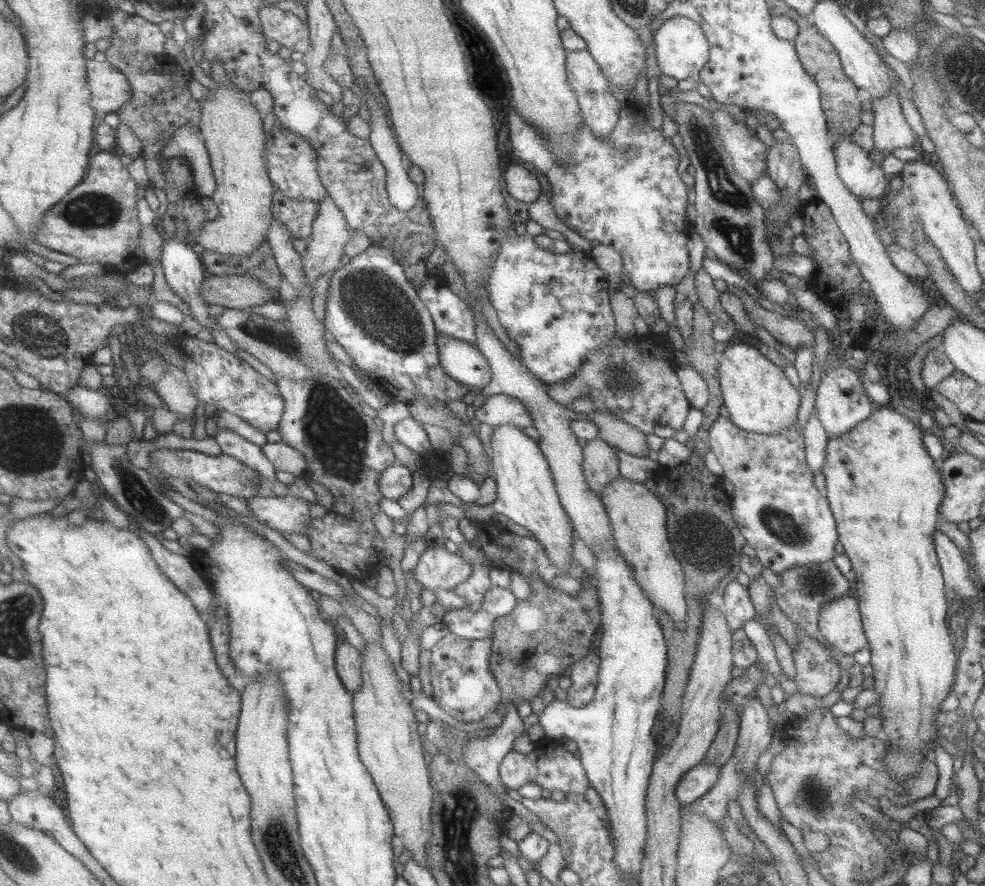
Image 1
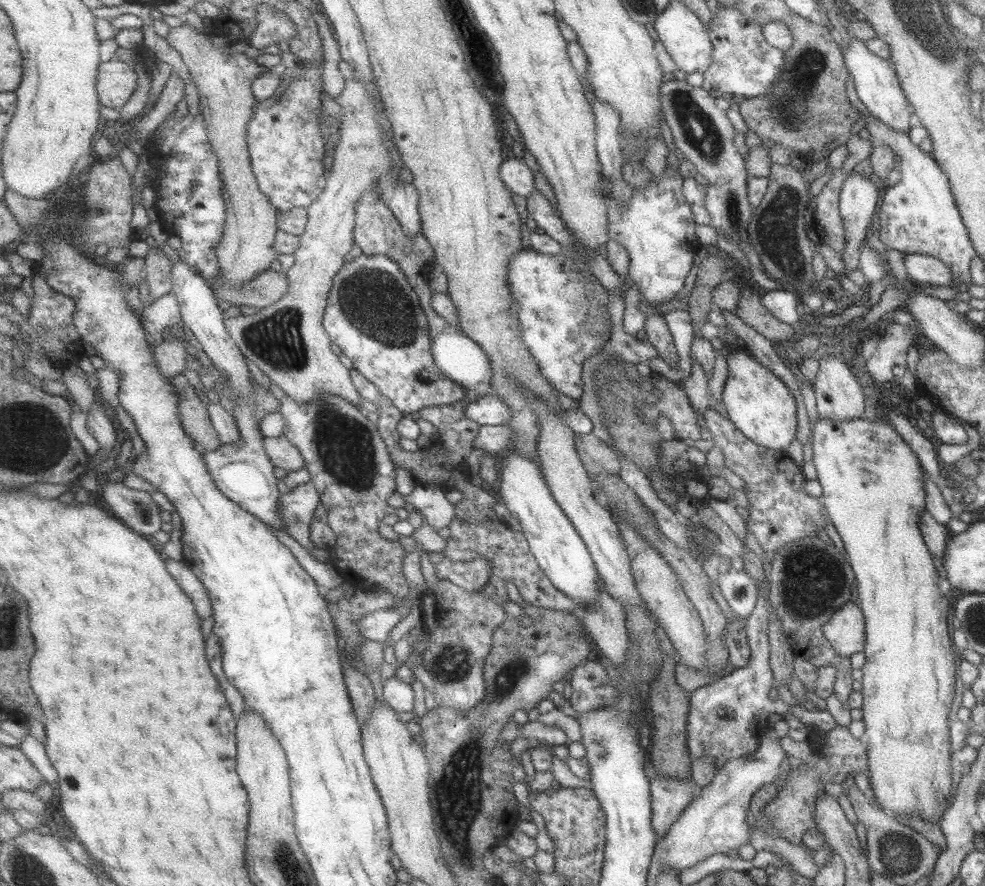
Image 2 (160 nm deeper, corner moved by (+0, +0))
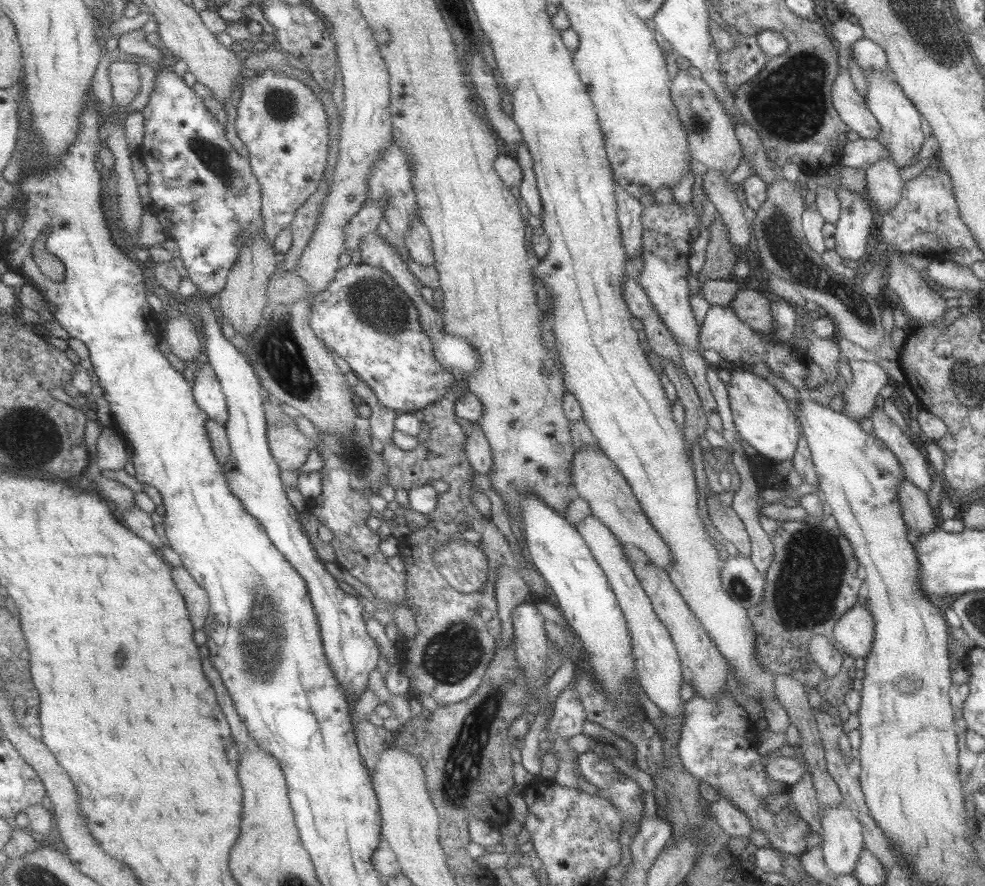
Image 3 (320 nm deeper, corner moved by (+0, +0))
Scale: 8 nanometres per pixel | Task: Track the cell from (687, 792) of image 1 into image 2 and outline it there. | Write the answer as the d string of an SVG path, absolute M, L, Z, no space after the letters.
M653 776L650 780L650 823L655 838L662 839L683 809L695 798L693 782Z

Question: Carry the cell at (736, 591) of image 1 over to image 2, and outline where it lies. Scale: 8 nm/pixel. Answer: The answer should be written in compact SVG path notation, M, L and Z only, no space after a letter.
M730 568L725 574L719 575L718 588L736 616L746 618L754 609L757 587L753 578L744 571L737 572Z

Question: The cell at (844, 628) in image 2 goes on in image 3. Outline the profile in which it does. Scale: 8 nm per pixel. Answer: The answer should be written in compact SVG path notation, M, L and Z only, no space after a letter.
M856 604L837 619L831 632L847 658L865 659L873 643L873 628L874 620L869 609Z

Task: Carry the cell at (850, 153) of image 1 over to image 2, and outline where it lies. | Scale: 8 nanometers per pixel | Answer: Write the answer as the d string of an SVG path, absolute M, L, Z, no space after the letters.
M853 172L845 177L838 196L838 213L844 230L845 246L842 250L842 260L846 274L859 267L859 247L866 240L866 232L872 224L871 216L875 212L875 206L878 206L882 191L880 183L873 178L863 178L860 174L854 174Z

